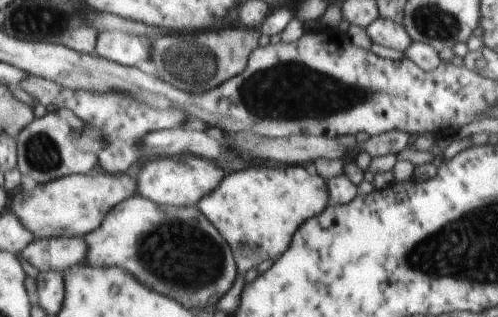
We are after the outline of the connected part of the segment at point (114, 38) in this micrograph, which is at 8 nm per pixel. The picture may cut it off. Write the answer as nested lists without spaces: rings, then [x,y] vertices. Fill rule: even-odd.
[[[101,31],[96,53],[100,58],[125,66],[140,65],[152,59],[152,41],[150,37],[124,31]]]

